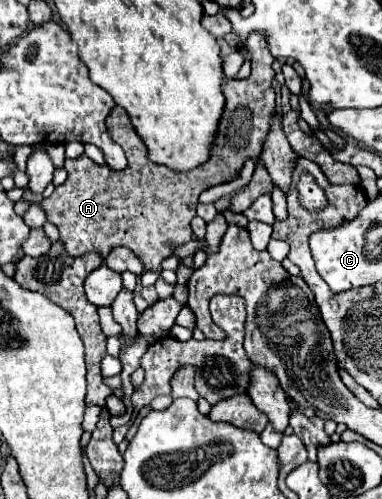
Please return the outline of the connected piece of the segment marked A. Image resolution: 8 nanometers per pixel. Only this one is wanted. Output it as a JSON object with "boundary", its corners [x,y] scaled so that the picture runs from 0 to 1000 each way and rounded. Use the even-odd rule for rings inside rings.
{"boundary":[[[662,62],[641,86],[662,110],[662,142],[636,162],[599,158],[584,166],[594,210],[579,234],[568,283],[558,291],[558,311],[537,331],[474,351],[390,323],[380,315],[380,291],[348,263],[348,251],[317,214],[296,214],[285,226],[280,259],[338,319],[327,343],[296,343],[280,331],[254,331],[228,311],[170,323],[170,343],[181,347],[170,371],[149,375],[128,399],[107,403],[107,411],[123,423],[123,443],[149,451],[181,511],[202,515],[254,503],[275,515],[301,495],[332,495],[374,523],[380,543],[416,543],[421,523],[453,511],[442,491],[479,491],[505,479],[500,439],[510,435],[521,391],[542,375],[615,359],[641,319],[678,315],[704,259],[704,238],[720,222],[720,182],[709,174],[720,154],[709,130],[720,114],[699,98],[699,74],[694,66]]]}

